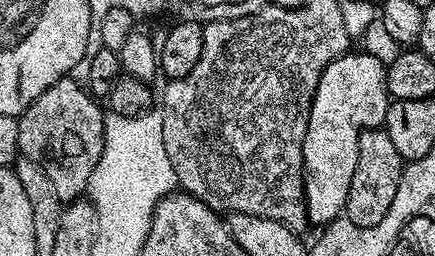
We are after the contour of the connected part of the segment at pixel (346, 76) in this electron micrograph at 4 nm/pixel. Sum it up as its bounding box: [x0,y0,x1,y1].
[302,50,392,226]

